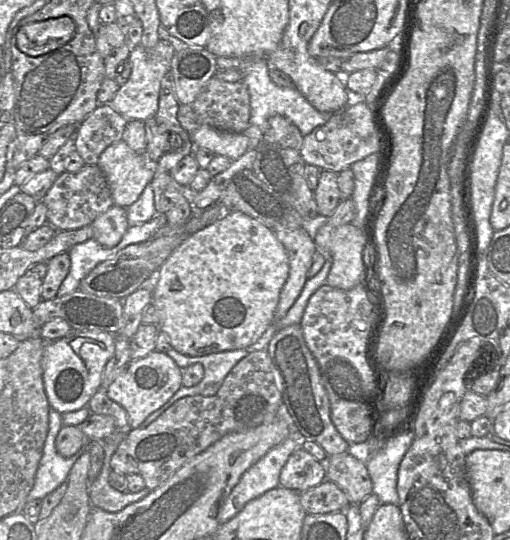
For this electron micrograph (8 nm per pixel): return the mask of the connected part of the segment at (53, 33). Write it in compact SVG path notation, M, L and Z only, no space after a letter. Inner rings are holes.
M69 16L29 23L18 29L17 46L28 56L41 56L69 42L75 29L75 23Z

